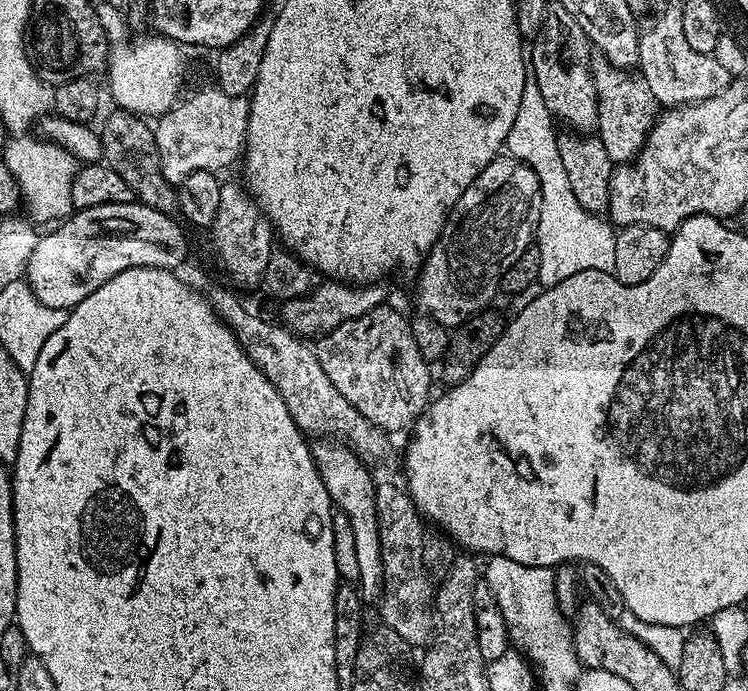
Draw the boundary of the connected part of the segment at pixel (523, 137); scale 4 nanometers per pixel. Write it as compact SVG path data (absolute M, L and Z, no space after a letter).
M528 62L526 63L526 82L522 86L522 102L518 102L518 114L514 117L514 126L510 126L510 134L506 141L506 152L507 155L513 156L515 160L520 160L526 166L530 166L530 170L534 170L534 174L538 178L538 182L540 183L540 221L536 223L534 247L527 248L527 250L508 267L506 274L500 280L500 288L503 289L503 291L508 291L509 294L515 294L522 290L526 290L526 286L537 283L537 281L539 281L544 288L552 288L558 282L570 278L570 274L578 274L582 270L598 270L599 272L610 273L614 270L614 242L616 241L616 232L611 223L603 222L604 224L600 224L601 217L596 214L589 214L588 211L580 205L578 198L574 198L574 190L570 190L570 178L566 178L566 169L562 167L562 154L558 150L560 136L558 135L558 131L556 132L556 127L558 127L557 121L550 114L550 110L546 110L546 102L543 100L541 92L538 91L538 78L534 78L534 66L531 62Z

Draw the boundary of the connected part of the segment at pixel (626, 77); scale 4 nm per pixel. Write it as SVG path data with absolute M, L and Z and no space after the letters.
M607 62L592 64L592 77L598 98L598 118L595 131L600 137L606 154L610 154L613 165L624 166L635 160L648 134L656 123L658 105L646 78L632 70L615 68Z

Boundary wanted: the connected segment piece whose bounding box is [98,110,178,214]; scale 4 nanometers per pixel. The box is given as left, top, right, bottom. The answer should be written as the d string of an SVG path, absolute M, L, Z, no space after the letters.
M112 110L104 120L104 129L99 129L101 146L104 147L103 159L130 186L133 197L139 203L154 210L172 214L178 208L177 185L166 182L162 174L160 156L156 153L156 133L153 125L143 116L134 112Z

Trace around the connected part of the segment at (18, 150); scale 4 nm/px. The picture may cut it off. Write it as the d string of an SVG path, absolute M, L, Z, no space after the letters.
M28 132L17 133L15 137L6 140L2 158L20 188L26 208L28 204L29 217L38 224L58 222L67 219L74 210L72 188L78 162L66 149L52 141L36 138Z

